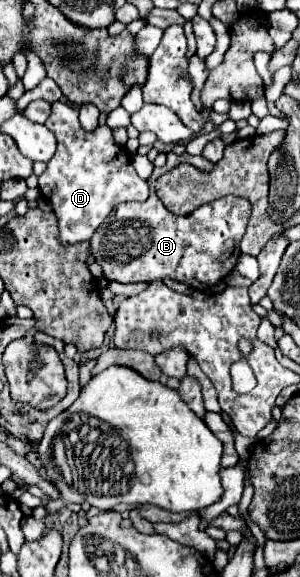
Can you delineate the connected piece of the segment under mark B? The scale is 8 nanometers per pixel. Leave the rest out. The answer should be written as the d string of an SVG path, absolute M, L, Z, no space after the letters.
M169 152L167 164L163 168L155 168L149 178L151 186L149 200L141 204L125 202L119 204L115 210L111 210L107 222L103 222L95 230L89 242L89 254L103 268L103 276L107 280L149 282L171 276L191 286L193 290L209 290L235 268L237 258L241 254L239 242L247 228L251 204L239 196L225 196L199 206L189 216L171 214L155 194L155 180L157 176L167 172L167 166L177 166L177 164L191 164L204 172L210 172L214 167L214 164L203 156L191 156L191 154L177 156Z

